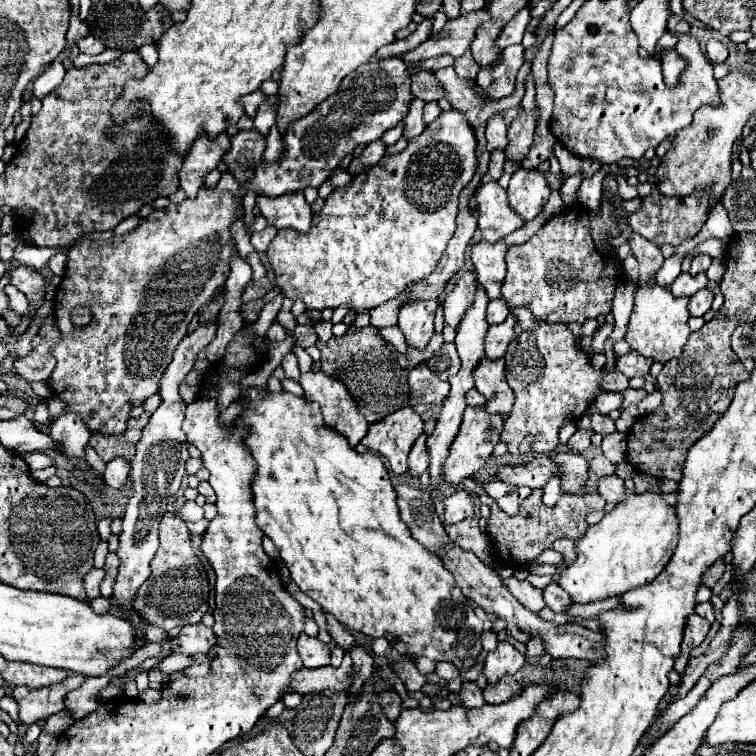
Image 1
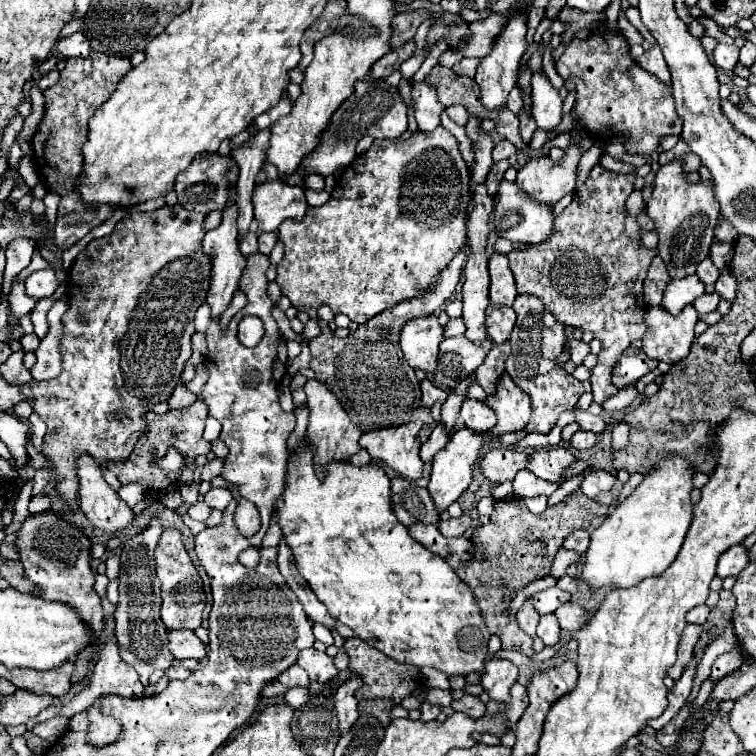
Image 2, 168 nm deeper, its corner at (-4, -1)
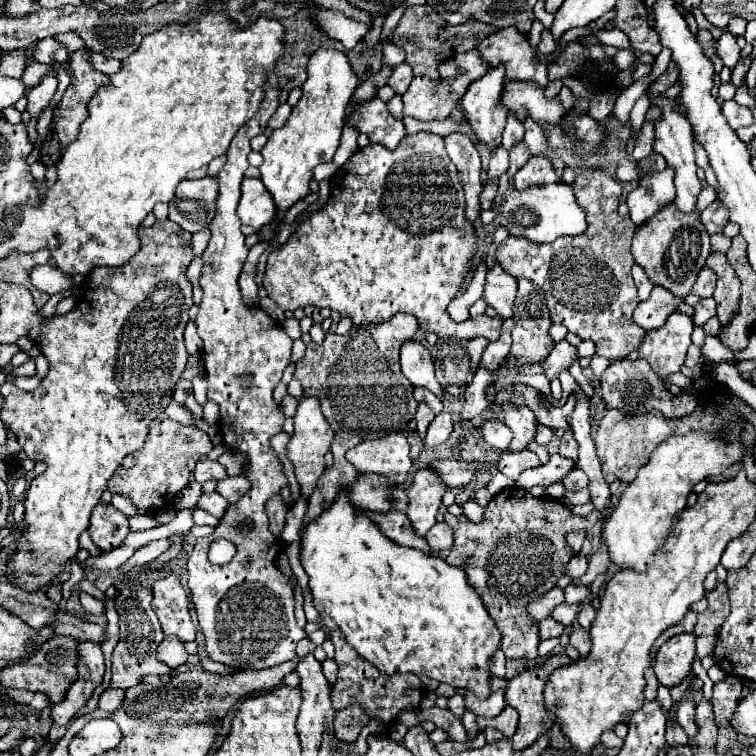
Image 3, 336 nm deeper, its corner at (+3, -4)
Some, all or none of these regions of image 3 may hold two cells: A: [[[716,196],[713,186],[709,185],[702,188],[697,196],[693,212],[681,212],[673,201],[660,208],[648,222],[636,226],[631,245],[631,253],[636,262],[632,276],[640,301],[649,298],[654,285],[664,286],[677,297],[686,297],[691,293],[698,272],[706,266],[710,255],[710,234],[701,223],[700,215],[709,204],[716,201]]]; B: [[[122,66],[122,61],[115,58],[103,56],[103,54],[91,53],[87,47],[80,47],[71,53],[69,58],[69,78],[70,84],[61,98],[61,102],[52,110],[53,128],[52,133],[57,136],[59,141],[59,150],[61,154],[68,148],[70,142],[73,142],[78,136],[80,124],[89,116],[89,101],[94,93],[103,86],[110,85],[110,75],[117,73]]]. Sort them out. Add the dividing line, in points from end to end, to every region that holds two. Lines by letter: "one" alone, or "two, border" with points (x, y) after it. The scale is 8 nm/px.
A: two, border (636, 263), (644, 269), (654, 284)
B: two, border (91, 53), (92, 64), (109, 75)

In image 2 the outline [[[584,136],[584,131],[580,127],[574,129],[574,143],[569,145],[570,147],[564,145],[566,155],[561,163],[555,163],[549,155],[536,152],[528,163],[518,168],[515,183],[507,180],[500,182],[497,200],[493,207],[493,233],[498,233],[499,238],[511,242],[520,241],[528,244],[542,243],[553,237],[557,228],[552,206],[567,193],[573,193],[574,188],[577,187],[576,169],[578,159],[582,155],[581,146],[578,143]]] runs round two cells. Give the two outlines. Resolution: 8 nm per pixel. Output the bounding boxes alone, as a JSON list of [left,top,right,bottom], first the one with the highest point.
[[515,127,584,204],[492,180,557,244]]

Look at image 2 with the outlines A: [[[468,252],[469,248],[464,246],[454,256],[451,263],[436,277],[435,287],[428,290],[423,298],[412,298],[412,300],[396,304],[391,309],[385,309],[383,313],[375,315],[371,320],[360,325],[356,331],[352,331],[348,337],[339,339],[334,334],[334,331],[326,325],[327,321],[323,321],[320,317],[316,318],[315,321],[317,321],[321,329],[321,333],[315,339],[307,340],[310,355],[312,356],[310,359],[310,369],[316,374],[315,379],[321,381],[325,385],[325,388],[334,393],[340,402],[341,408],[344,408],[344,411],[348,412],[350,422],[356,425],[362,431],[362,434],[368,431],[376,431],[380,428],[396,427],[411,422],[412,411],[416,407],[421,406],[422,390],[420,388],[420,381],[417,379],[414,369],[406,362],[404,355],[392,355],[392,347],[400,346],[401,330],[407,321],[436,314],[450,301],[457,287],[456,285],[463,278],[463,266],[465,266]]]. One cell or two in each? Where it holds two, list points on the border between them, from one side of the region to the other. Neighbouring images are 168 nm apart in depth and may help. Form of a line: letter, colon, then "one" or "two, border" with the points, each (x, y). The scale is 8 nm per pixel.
A: one

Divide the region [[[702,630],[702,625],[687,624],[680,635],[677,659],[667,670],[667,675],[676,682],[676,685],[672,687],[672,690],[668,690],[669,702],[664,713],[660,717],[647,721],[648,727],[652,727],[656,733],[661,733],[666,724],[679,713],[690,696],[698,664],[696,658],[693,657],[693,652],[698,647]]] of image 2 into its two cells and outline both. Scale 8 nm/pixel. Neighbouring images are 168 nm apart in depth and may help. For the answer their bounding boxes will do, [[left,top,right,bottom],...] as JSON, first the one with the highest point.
[[667,624,702,681],[647,657,697,733]]

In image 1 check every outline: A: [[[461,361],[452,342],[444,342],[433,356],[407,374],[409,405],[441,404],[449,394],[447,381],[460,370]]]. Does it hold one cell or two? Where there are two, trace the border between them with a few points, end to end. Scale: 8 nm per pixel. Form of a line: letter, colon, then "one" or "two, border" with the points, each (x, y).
A: two, border (426, 360), (427, 366), (441, 380), (446, 382)

